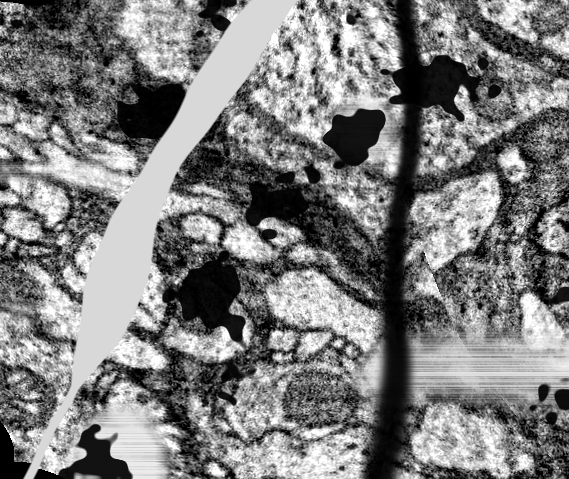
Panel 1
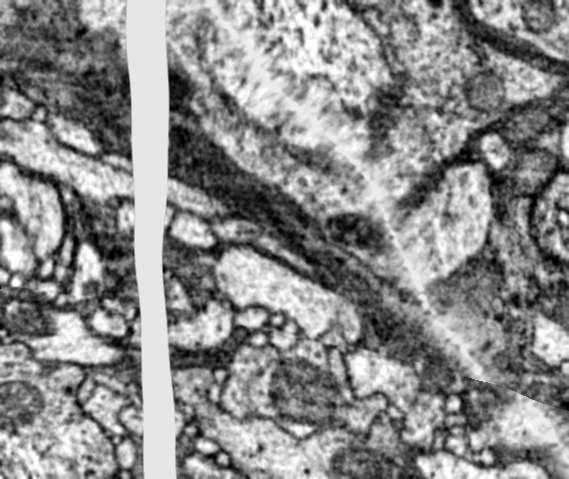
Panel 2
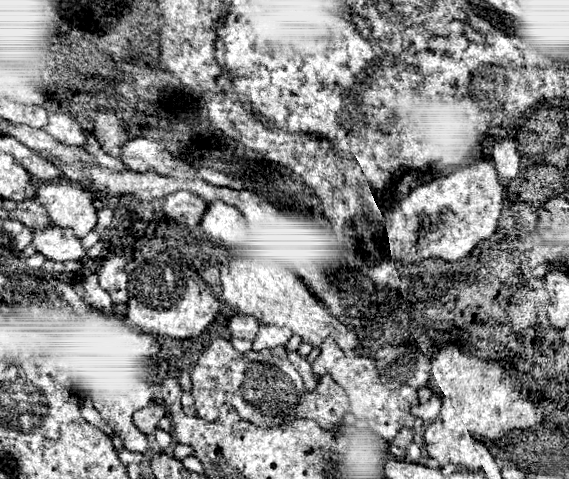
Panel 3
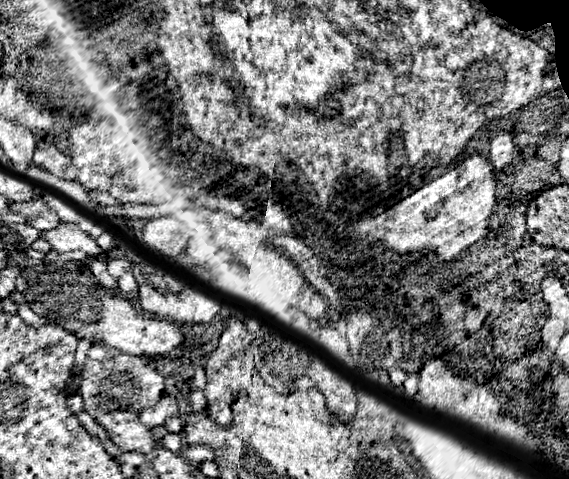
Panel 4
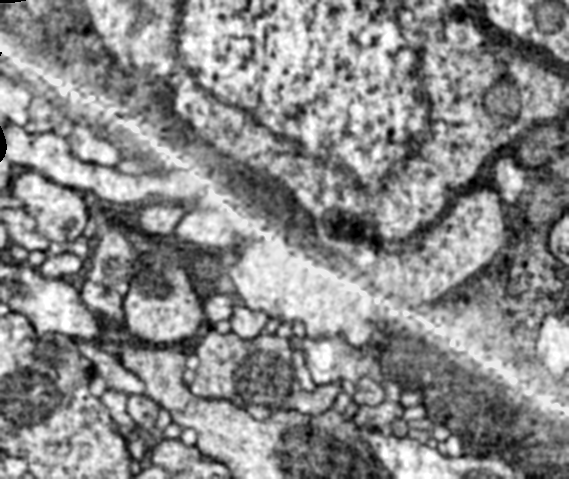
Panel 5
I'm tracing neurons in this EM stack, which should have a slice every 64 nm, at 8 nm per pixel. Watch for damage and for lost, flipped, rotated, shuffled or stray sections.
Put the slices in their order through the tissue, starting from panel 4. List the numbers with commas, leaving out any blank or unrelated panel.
4, 3, 1, 2, 5

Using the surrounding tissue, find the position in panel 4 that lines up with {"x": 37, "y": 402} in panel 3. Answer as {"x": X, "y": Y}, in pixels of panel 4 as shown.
{"x": 27, "y": 398}

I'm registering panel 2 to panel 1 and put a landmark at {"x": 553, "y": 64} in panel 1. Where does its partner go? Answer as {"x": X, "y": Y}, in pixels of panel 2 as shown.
{"x": 539, "y": 58}

